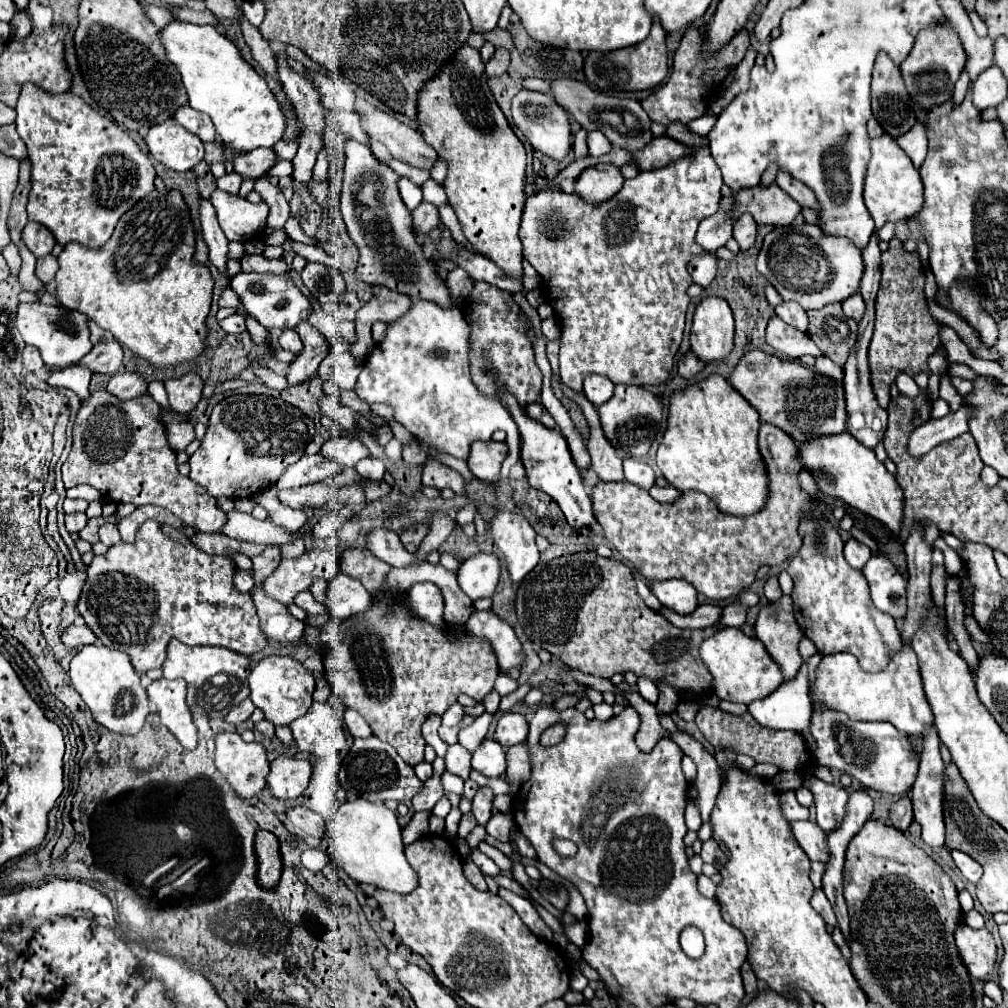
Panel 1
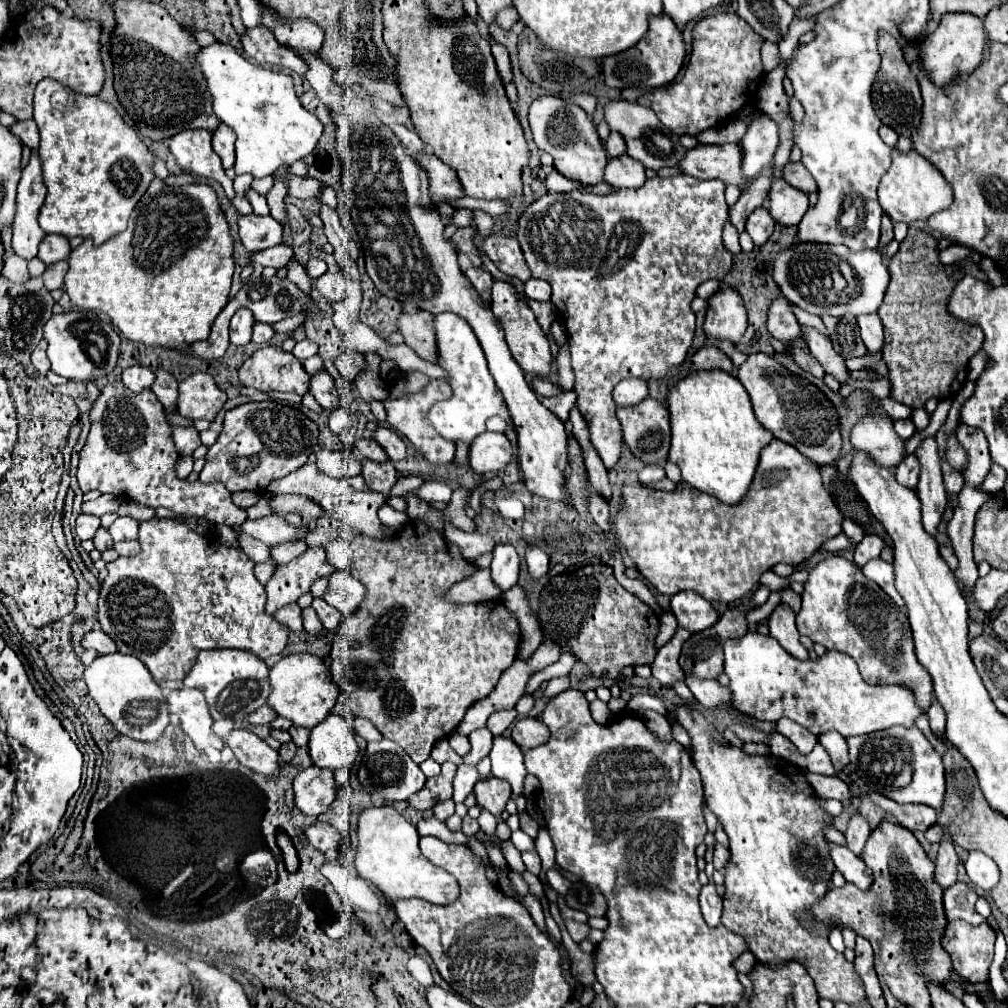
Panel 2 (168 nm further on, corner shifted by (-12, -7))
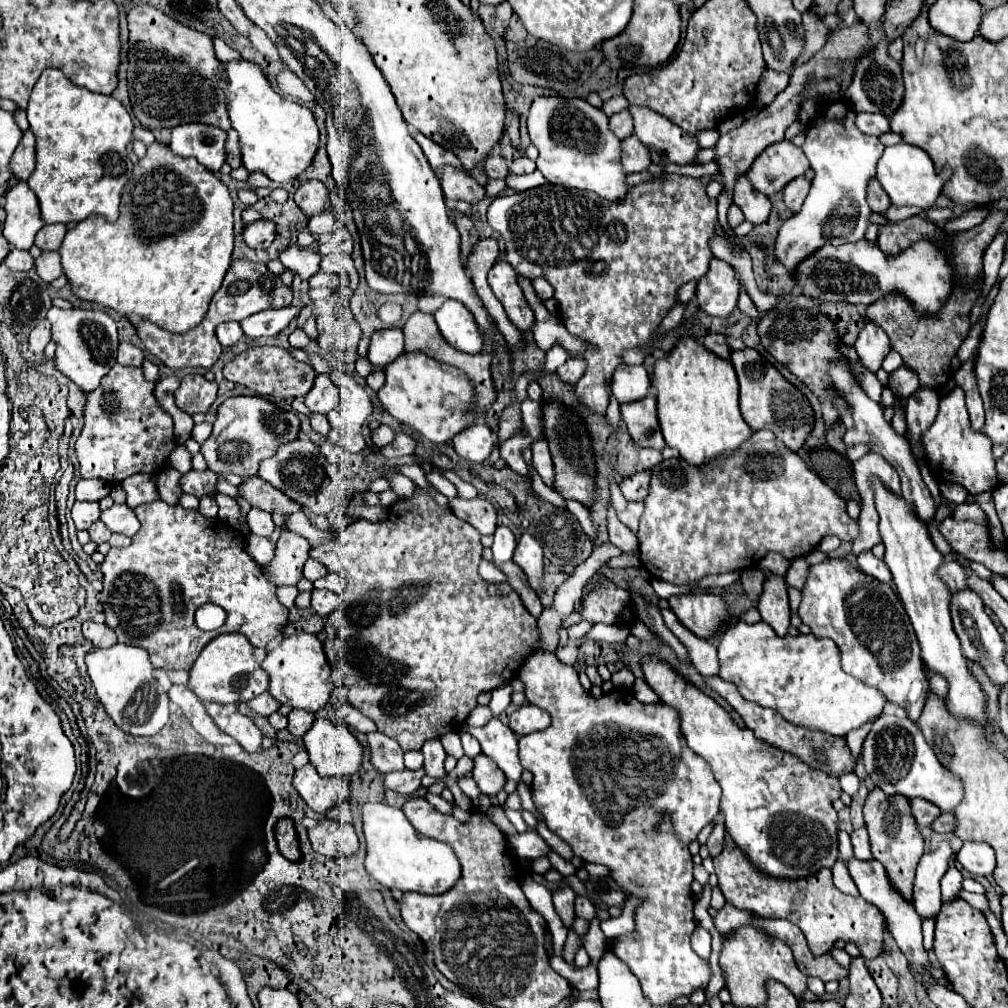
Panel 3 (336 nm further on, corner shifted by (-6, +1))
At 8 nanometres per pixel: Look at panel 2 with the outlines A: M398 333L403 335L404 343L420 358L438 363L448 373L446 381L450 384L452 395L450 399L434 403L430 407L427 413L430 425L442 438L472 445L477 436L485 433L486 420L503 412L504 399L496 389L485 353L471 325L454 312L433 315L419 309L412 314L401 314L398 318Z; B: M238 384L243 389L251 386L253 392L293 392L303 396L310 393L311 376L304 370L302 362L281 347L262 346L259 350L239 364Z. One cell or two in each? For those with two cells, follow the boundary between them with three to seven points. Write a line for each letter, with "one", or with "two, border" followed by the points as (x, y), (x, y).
A: two, border (434, 315), (433, 332), (438, 362)
B: one

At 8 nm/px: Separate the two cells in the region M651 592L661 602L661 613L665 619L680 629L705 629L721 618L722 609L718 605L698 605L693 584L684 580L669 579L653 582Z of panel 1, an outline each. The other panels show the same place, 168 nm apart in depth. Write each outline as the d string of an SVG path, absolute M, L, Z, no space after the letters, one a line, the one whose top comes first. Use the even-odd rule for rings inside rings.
M669 579L653 582L650 588L662 607L676 611L679 615L691 615L697 609L698 591L693 584L684 580Z
M699 604L691 615L679 615L676 611L662 607L661 613L665 619L680 629L705 629L721 618L722 609L718 605Z

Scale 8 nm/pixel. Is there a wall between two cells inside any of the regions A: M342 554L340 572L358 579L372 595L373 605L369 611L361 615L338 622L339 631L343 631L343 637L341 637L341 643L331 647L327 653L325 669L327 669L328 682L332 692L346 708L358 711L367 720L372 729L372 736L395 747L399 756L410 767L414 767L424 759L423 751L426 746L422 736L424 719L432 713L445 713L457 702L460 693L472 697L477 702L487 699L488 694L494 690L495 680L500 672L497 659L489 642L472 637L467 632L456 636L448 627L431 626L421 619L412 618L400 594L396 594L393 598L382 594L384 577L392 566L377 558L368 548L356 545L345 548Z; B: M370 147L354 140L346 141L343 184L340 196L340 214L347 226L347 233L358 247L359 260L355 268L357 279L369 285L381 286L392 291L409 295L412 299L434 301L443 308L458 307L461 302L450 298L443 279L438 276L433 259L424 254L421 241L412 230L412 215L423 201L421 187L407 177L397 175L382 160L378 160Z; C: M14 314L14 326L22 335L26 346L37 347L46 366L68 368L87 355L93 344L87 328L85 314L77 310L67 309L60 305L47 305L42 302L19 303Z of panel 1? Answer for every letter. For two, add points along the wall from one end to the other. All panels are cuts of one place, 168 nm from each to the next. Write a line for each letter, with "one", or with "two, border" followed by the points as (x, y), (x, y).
A: one
B: two, border (400, 176), (396, 185), (398, 195), (410, 212)
C: one

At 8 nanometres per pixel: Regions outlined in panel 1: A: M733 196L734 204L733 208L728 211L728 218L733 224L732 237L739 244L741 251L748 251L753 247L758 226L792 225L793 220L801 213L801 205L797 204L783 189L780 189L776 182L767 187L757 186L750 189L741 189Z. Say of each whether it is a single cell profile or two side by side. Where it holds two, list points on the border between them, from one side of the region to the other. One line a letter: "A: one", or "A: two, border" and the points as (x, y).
A: two, border (733, 225), (734, 221), (741, 214), (748, 213), (757, 226)

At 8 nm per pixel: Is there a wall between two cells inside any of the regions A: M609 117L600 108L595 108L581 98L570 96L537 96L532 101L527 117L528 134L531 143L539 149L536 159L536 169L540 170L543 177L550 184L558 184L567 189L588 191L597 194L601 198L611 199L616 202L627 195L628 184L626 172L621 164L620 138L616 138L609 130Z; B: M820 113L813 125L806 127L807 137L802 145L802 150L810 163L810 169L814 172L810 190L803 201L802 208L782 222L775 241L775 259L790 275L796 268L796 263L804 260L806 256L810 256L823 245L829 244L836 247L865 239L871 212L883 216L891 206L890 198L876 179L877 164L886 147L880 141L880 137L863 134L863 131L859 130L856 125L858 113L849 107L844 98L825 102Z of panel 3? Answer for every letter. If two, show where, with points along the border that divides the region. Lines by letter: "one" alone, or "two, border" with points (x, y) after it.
A: one
B: two, border (875, 179), (873, 178), (867, 185), (865, 195), (867, 205), (872, 211)

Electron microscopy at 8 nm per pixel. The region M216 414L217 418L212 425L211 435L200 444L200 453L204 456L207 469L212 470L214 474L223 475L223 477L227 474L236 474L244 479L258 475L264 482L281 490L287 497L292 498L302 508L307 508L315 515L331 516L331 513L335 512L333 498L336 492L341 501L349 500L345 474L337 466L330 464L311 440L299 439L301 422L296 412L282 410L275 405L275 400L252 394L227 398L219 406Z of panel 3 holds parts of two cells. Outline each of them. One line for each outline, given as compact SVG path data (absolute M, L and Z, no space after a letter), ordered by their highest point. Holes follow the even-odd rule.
M242 395L229 397L217 410L217 418L211 435L201 445L207 469L216 475L236 474L241 478L258 475L262 460L275 457L276 450L299 439L301 422L299 415L282 410L275 405L275 400L262 396Z
M298 439L281 446L276 450L275 457L262 460L258 476L315 515L331 516L335 512L333 498L336 492L341 501L349 500L345 474L337 466L330 464L311 440Z

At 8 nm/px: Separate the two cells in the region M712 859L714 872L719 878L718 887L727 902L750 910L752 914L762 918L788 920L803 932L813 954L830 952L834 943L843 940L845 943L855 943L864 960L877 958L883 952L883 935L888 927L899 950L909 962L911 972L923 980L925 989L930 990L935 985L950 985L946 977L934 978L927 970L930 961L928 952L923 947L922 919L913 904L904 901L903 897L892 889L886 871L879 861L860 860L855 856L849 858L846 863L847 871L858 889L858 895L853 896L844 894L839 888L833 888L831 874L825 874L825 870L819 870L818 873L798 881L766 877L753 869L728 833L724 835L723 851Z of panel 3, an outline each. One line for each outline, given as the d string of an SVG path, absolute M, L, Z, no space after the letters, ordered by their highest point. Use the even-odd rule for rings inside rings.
M728 833L724 835L723 851L712 859L714 872L719 878L718 887L727 902L762 918L788 920L803 932L813 954L830 952L834 943L843 940L855 943L866 961L881 956L883 935L888 927L882 909L866 902L860 895L846 895L839 888L833 888L831 874L825 874L825 870L798 881L766 877L753 869Z
M851 856L846 863L847 871L855 882L858 895L865 899L866 902L870 902L871 905L877 906L882 909L883 914L887 920L887 925L891 936L895 938L899 950L903 952L907 962L909 962L909 968L915 976L919 976L923 980L923 986L925 989L932 989L937 986L948 987L950 985L946 977L934 978L931 972L927 970L927 964L930 963L928 958L928 952L923 947L923 935L921 929L921 918L915 911L913 904L909 901L904 901L903 897L900 897L894 889L892 889L891 883L887 879L886 871L882 864L875 859L860 860L855 856Z

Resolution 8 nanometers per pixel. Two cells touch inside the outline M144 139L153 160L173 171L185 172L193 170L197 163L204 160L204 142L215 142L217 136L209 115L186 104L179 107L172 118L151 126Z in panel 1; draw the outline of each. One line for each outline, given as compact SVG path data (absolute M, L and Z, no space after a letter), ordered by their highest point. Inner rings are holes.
M188 104L179 107L172 119L182 127L185 127L187 131L199 137L202 142L215 142L217 140L215 127L209 115L194 110Z
M172 118L151 126L144 139L153 160L173 171L193 170L204 160L204 142Z

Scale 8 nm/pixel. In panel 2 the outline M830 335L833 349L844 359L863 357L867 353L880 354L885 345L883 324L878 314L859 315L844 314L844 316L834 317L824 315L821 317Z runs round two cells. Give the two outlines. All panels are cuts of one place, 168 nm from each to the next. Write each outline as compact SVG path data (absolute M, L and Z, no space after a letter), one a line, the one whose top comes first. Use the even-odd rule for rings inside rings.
M866 314L856 317L859 325L859 332L863 344L867 347L868 353L880 354L885 345L883 324L878 314Z
M853 314L834 317L824 315L821 317L830 335L833 349L844 359L863 357L868 353L867 347L861 340L859 325Z

